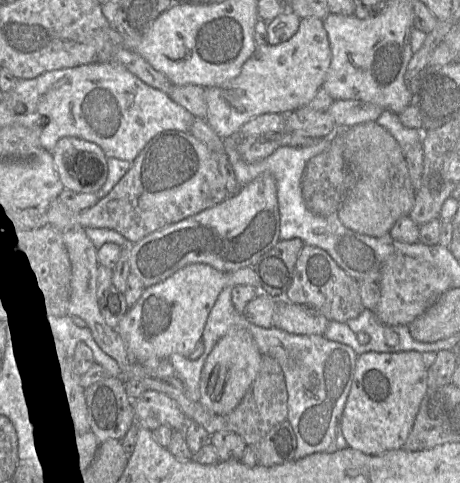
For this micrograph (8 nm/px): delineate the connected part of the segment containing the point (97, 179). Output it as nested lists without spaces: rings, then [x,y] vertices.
[[[67,136],[58,140],[51,154],[65,189],[96,193],[105,184],[107,157],[95,143]]]

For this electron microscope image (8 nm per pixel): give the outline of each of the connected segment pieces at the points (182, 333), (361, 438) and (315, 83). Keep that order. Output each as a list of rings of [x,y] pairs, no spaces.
[[[194,263],[189,264],[178,271],[176,271],[173,275],[168,277],[162,282],[159,282],[155,285],[146,287],[141,295],[141,297],[138,299],[138,301],[124,314],[122,319],[120,320],[119,324],[115,328],[119,335],[122,337],[126,348],[129,352],[130,358],[133,360],[136,360],[138,362],[145,362],[147,359],[150,358],[162,358],[162,359],[168,359],[172,354],[180,354],[183,356],[188,357],[188,354],[196,347],[196,345],[201,341],[203,330],[207,321],[207,318],[209,316],[209,313],[211,312],[220,292],[226,287],[226,286],[237,286],[237,285],[252,285],[255,286],[258,289],[258,293],[265,294],[265,292],[262,290],[262,288],[259,285],[258,277],[256,272],[253,270],[252,266],[247,266],[240,268],[238,270],[235,270],[233,272],[220,272],[213,268],[212,266],[204,263]]]
[[[417,351],[358,355],[340,424],[348,447],[371,456],[401,449],[428,390],[427,369]]]
[[[316,17],[300,19],[296,33],[289,40],[277,45],[256,46],[235,78],[218,87],[204,88],[206,121],[219,137],[226,139],[236,136],[242,125],[256,116],[267,113],[286,115],[307,106],[322,87],[330,62],[331,50],[323,20]]]

